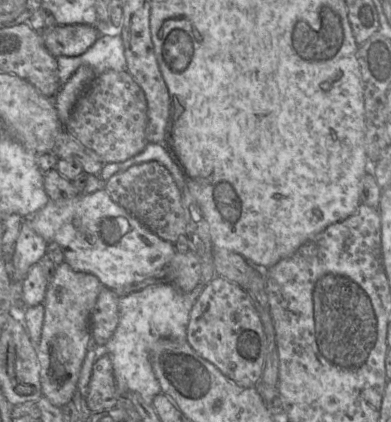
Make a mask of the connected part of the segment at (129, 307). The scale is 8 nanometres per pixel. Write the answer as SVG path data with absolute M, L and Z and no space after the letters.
M172 283L159 284L119 297L119 322L103 347L112 360L119 396L137 392L145 401L152 401L154 396L161 393L150 362L150 350L162 338L186 339L189 313L203 287L198 285L190 292L182 292Z

